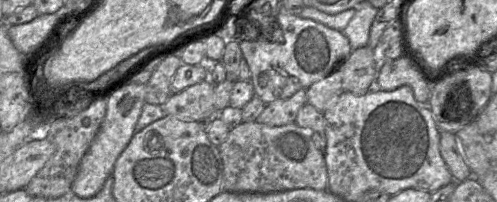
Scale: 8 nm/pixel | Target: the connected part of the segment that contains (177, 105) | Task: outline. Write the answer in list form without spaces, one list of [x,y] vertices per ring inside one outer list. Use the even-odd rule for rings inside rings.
[[[210,80],[201,81],[183,91],[172,94],[161,105],[166,115],[174,116],[183,121],[199,121],[218,114],[214,106],[214,83]]]

